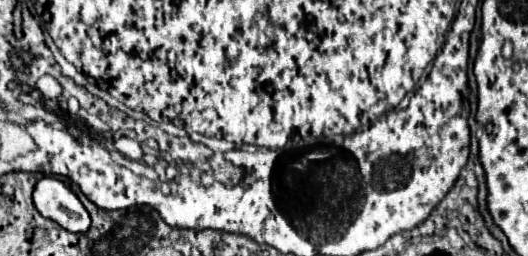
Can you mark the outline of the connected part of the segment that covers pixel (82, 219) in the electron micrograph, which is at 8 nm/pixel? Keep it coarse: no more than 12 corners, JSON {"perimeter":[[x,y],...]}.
{"perimeter":[[44,177],[34,189],[42,217],[70,233],[86,233],[90,215],[58,179]]}

